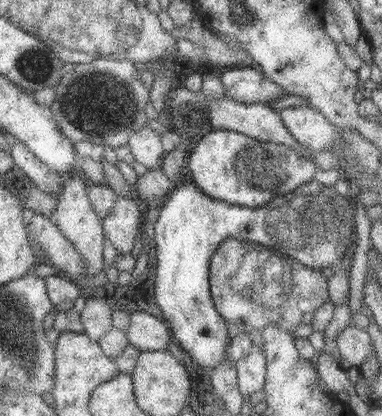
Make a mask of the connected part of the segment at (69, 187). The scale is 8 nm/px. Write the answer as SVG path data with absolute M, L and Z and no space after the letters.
M73 173L65 177L64 189L59 197L57 209L52 212L52 220L62 231L62 234L75 244L76 250L84 257L87 262L86 278L94 277L104 268L102 260L102 248L104 248L104 231L102 230L102 221L99 214L94 210L94 206L89 198L89 187L92 184L84 180L80 175Z

